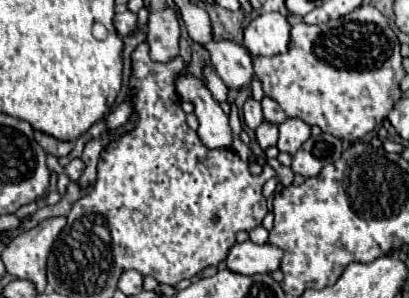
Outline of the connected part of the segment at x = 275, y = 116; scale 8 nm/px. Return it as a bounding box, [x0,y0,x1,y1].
[261,96,287,124]

